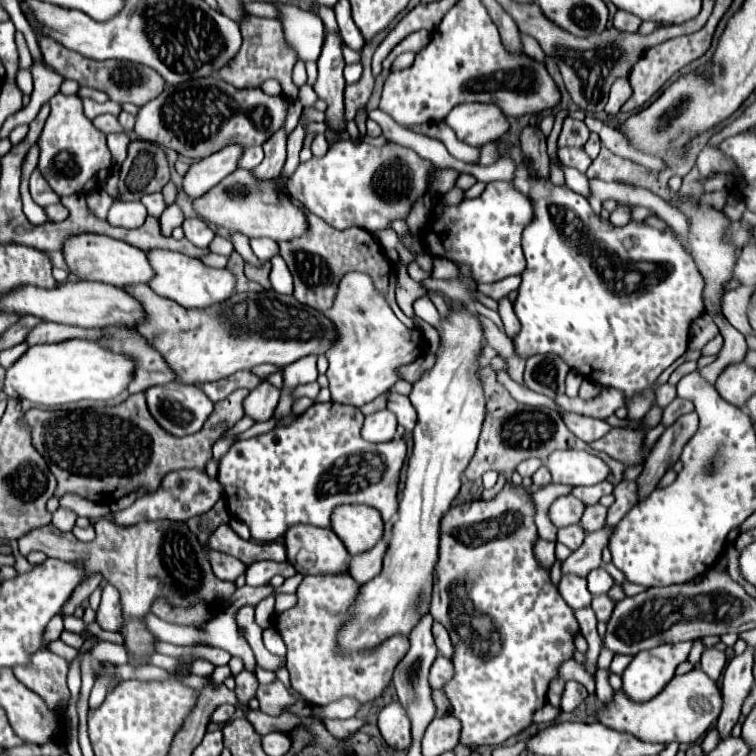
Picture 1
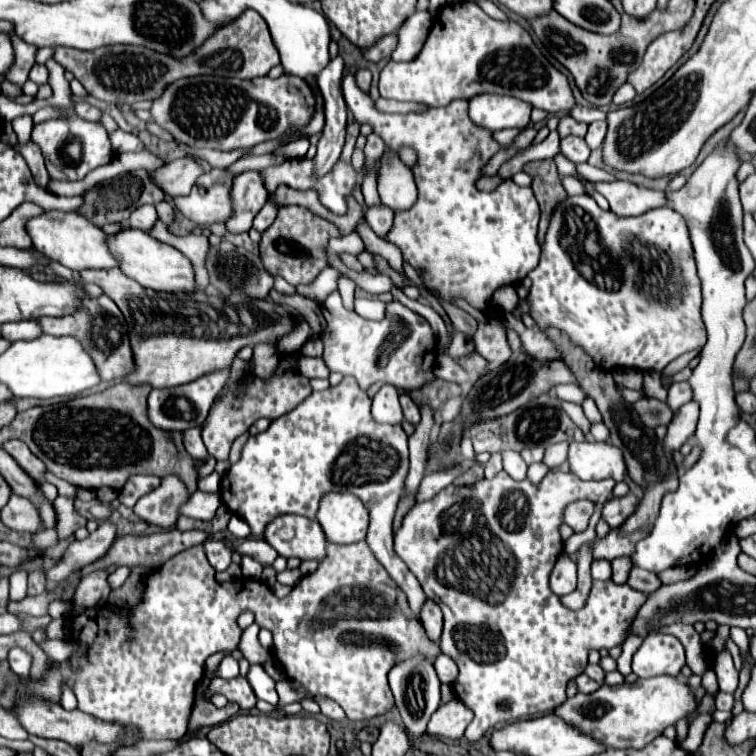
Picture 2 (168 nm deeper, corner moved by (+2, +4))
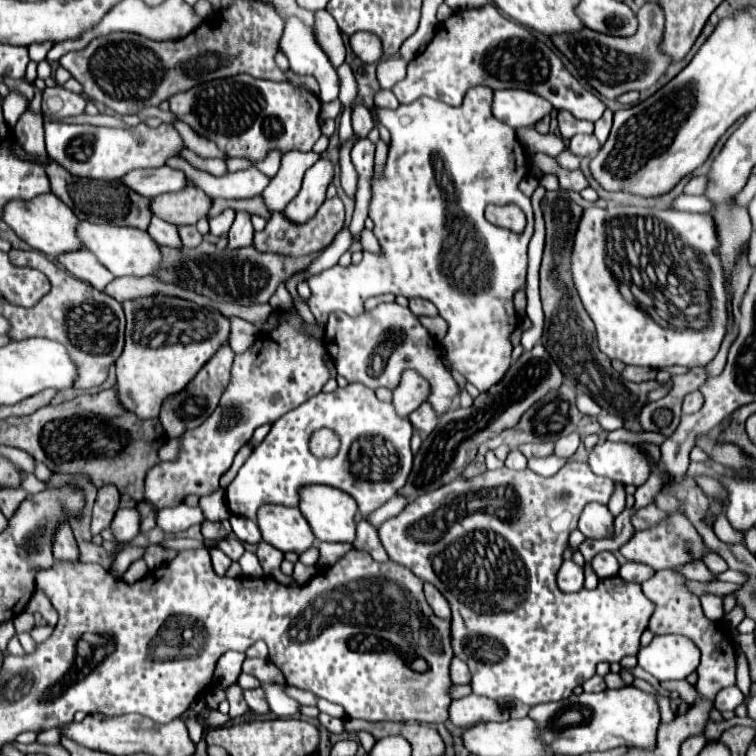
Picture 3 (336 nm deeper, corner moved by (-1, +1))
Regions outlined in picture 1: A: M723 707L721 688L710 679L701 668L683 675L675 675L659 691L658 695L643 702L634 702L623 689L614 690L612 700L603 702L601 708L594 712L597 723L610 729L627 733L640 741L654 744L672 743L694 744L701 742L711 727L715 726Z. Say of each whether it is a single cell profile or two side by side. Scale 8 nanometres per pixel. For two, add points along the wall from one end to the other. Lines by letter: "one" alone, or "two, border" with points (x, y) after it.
A: one

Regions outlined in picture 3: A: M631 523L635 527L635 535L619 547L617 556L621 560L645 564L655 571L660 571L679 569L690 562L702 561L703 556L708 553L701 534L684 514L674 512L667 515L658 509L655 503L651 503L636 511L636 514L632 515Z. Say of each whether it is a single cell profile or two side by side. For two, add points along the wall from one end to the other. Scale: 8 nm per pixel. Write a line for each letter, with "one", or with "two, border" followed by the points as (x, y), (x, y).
A: two, border (668, 516), (656, 525), (636, 531)

